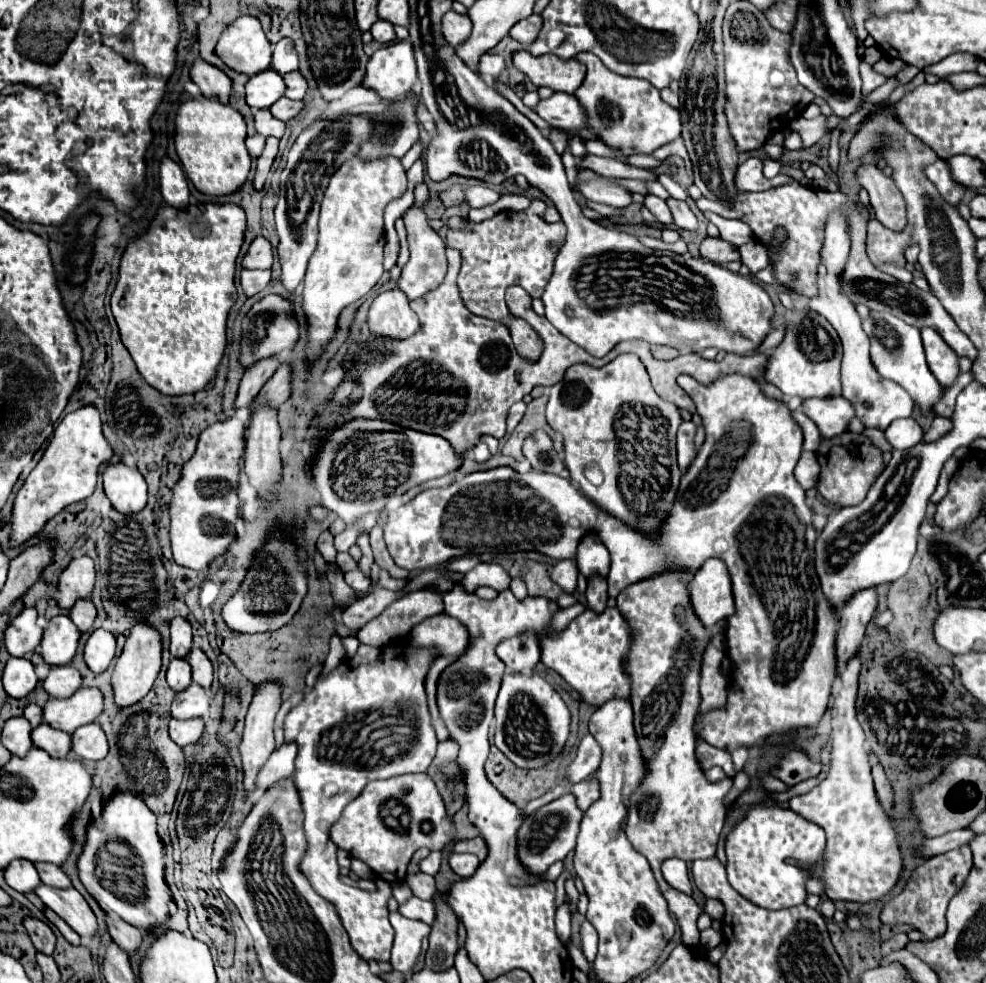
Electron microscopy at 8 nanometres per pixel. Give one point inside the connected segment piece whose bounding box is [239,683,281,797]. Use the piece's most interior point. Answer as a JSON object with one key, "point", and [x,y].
{"point":[257,744]}

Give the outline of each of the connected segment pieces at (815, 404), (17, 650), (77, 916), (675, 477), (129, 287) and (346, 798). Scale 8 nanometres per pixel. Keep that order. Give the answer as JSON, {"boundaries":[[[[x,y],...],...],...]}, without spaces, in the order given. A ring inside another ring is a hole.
{"boundaries":[[[[843,397],[805,399],[801,409],[807,417],[811,417],[817,423],[821,437],[825,439],[833,439],[845,433],[849,419],[855,417],[853,405],[849,405],[849,401],[845,401]]],[[[25,607],[5,629],[5,649],[13,657],[23,657],[41,643],[43,629],[37,625],[37,611]]],[[[37,885],[35,887],[37,897],[45,903],[45,907],[53,909],[65,923],[69,923],[81,937],[89,935],[93,937],[97,933],[97,919],[83,899],[79,891],[73,887],[69,889],[55,889],[49,885]]],[[[625,353],[601,369],[593,369],[589,365],[573,365],[567,369],[563,381],[551,387],[547,423],[551,429],[563,435],[565,465],[571,471],[571,481],[613,517],[645,533],[655,533],[659,521],[669,511],[669,505],[673,505],[681,477],[675,453],[675,435],[681,425],[681,413],[677,405],[663,401],[653,391],[641,359]],[[609,485],[617,485],[619,491],[609,491]]],[[[193,201],[187,209],[175,209],[169,205],[159,207],[157,215],[153,217],[149,229],[131,239],[125,247],[125,253],[121,257],[121,265],[119,265],[119,279],[115,285],[115,291],[111,293],[111,311],[113,317],[117,321],[119,327],[119,335],[123,345],[127,345],[139,373],[145,377],[145,381],[149,381],[149,385],[153,385],[155,389],[161,389],[161,393],[165,395],[181,395],[181,393],[197,393],[197,389],[203,389],[211,379],[213,373],[223,357],[225,351],[225,343],[227,343],[227,335],[225,335],[225,327],[227,327],[227,315],[229,309],[233,307],[235,299],[237,299],[237,291],[235,291],[235,259],[241,251],[241,243],[243,243],[243,231],[245,231],[245,211],[235,205],[235,203],[203,203],[197,205],[197,201]]],[[[406,641],[383,647],[361,645],[353,659],[347,659],[339,671],[335,667],[321,677],[285,717],[285,741],[297,743],[299,749],[293,781],[305,815],[303,829],[307,839],[307,851],[299,869],[315,893],[335,907],[353,951],[363,961],[389,961],[393,947],[393,927],[389,925],[387,911],[391,885],[380,878],[378,889],[372,893],[345,885],[339,879],[337,845],[331,841],[329,829],[345,805],[351,803],[369,781],[403,773],[423,773],[431,765],[439,741],[427,707],[425,677],[437,657],[435,647],[411,647]],[[405,713],[411,713],[409,735],[403,731],[403,727],[407,727]],[[389,725],[401,725],[401,735],[387,737],[387,733],[391,733]],[[403,745],[413,747],[405,751]]]]}

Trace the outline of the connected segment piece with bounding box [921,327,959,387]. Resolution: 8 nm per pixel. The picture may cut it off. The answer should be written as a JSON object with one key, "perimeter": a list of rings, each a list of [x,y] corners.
{"perimeter":[[[929,327],[921,329],[921,339],[927,353],[929,369],[941,385],[949,387],[959,377],[959,357],[953,355],[953,349],[949,349],[949,345],[945,345],[941,337]]]}

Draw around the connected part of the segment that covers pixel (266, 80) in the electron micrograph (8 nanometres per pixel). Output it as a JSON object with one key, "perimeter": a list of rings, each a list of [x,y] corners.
{"perimeter":[[[273,69],[261,71],[247,81],[245,93],[247,93],[247,105],[249,107],[269,109],[285,93],[283,77],[279,73],[275,73]]]}

